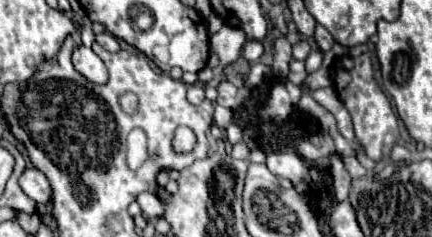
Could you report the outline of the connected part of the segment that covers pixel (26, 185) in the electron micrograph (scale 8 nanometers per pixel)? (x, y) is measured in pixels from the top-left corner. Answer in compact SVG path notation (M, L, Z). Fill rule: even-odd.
M29 168L25 170L25 174L21 176L21 188L23 192L33 198L35 202L47 204L51 200L51 184L45 178L45 174L41 174L37 168Z

